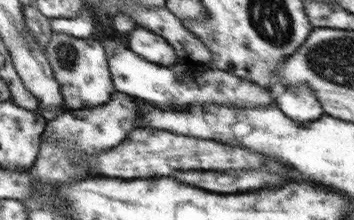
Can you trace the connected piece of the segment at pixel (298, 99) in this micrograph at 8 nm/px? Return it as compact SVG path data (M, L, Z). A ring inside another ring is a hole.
M306 85L280 89L276 93L275 102L290 120L300 124L314 122L324 115L322 105L313 88Z

